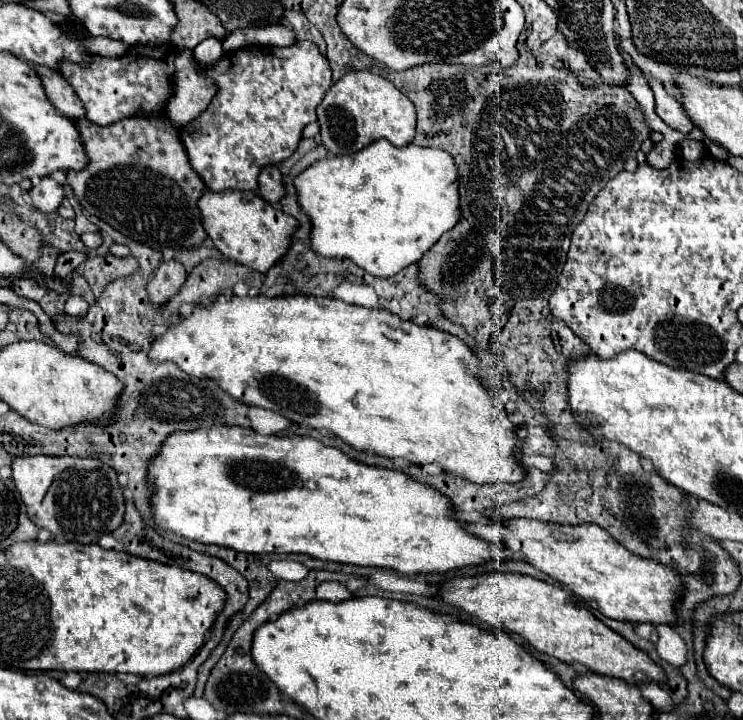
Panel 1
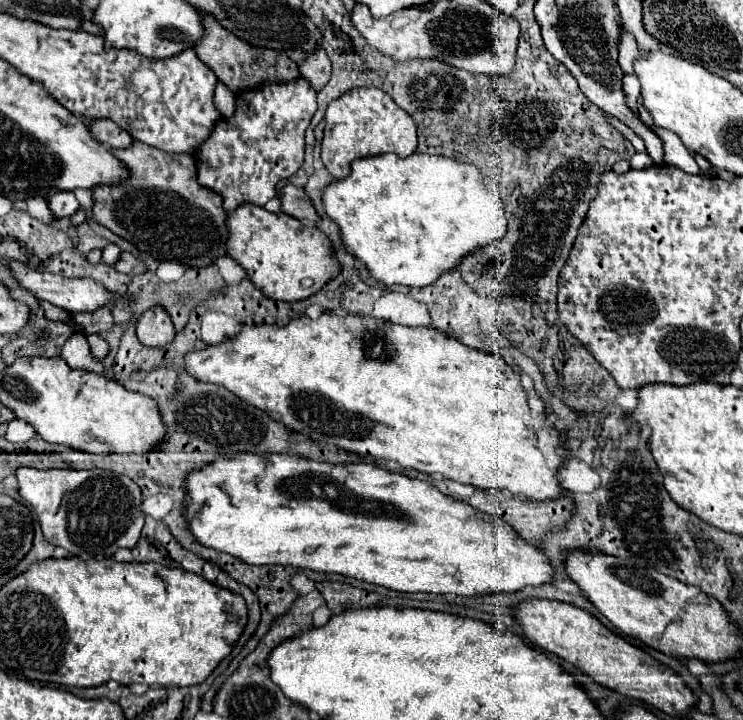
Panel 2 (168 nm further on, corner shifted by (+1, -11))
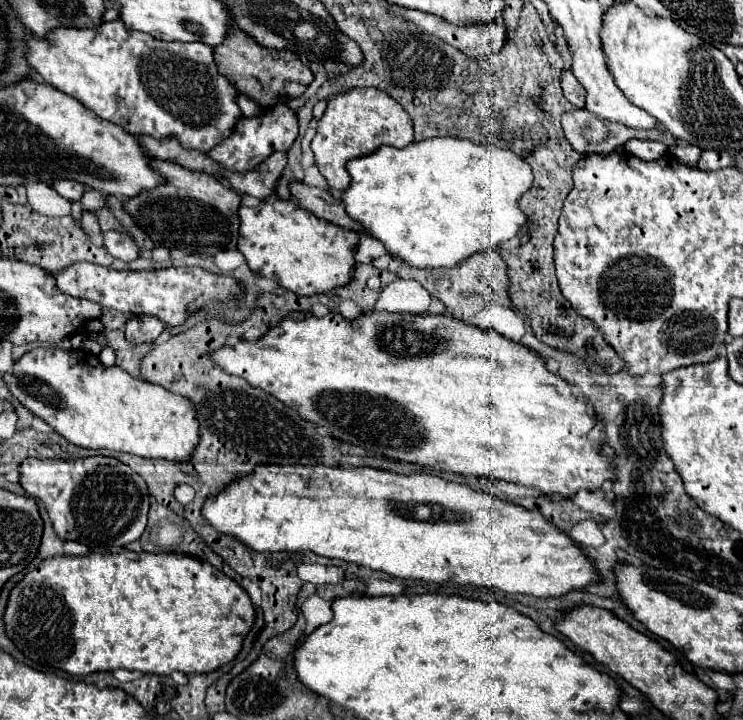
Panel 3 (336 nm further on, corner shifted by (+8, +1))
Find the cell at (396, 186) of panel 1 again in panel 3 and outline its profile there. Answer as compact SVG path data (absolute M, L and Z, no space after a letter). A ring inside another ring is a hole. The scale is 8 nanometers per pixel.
M427 138L427 140L421 140L421 142L411 142L409 146L405 148L393 148L393 146L381 146L377 148L373 154L367 154L363 158L355 158L347 164L347 170L351 174L351 186L343 192L343 202L345 202L345 208L347 208L347 214L351 218L355 218L357 222L363 224L363 228L377 240L381 240L389 252L393 256L399 256L403 258L407 264L415 266L415 268L441 268L441 266L457 266L461 264L463 260L467 260L469 256L473 256L475 252L481 252L481 250L491 250L491 248L497 248L499 244L507 242L509 238L513 238L519 228L523 224L527 224L527 216L525 212L519 208L519 198L533 186L533 172L531 172L531 166L519 158L515 152L507 150L507 148L499 148L499 146L493 146L493 144L475 144L475 142L469 142L469 140L463 140L463 138Z

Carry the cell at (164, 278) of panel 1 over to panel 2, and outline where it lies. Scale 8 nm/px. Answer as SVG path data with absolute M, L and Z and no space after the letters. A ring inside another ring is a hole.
M154 306L136 320L136 334L144 346L164 346L174 338L176 330L170 314L162 306Z

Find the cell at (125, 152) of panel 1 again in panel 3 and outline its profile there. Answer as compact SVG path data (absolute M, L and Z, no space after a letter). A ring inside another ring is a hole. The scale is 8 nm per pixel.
M151 160L153 168L167 178L167 184L125 202L125 208L137 224L153 238L155 244L189 252L205 252L215 256L219 250L235 250L239 238L239 194L221 184L217 178L201 172L191 172L179 164Z

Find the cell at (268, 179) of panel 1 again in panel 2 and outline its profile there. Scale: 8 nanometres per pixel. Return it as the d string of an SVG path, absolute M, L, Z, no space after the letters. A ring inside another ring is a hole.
M286 184L280 192L278 198L282 202L282 212L288 216L294 216L298 220L308 220L308 222L316 222L318 216L312 208L312 202L308 200L306 192L302 188L296 188L292 184Z

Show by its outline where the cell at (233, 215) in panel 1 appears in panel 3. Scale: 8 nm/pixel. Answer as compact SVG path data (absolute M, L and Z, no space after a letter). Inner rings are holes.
M265 200L255 208L241 206L239 220L241 228L237 248L255 274L275 280L285 290L301 296L325 294L351 280L355 248L359 244L357 232L317 218L295 200Z

